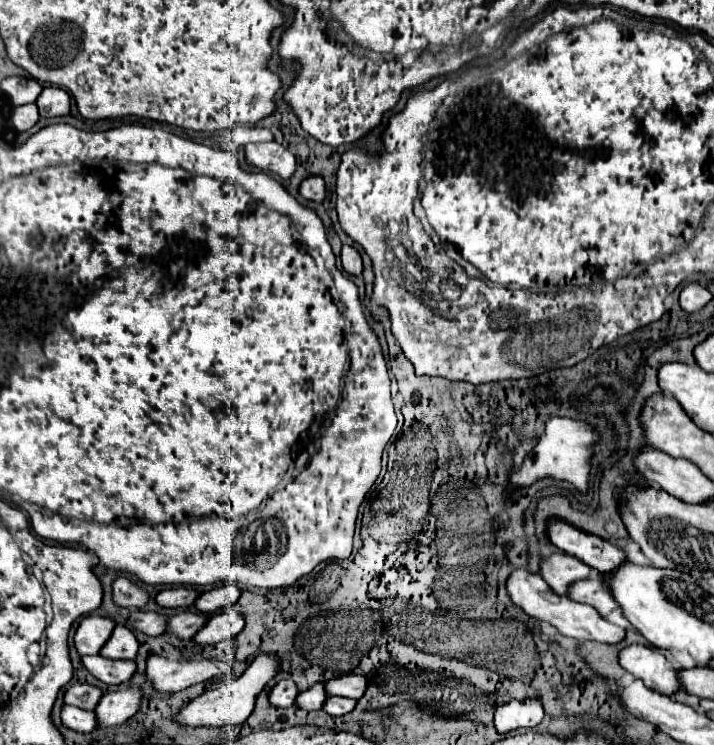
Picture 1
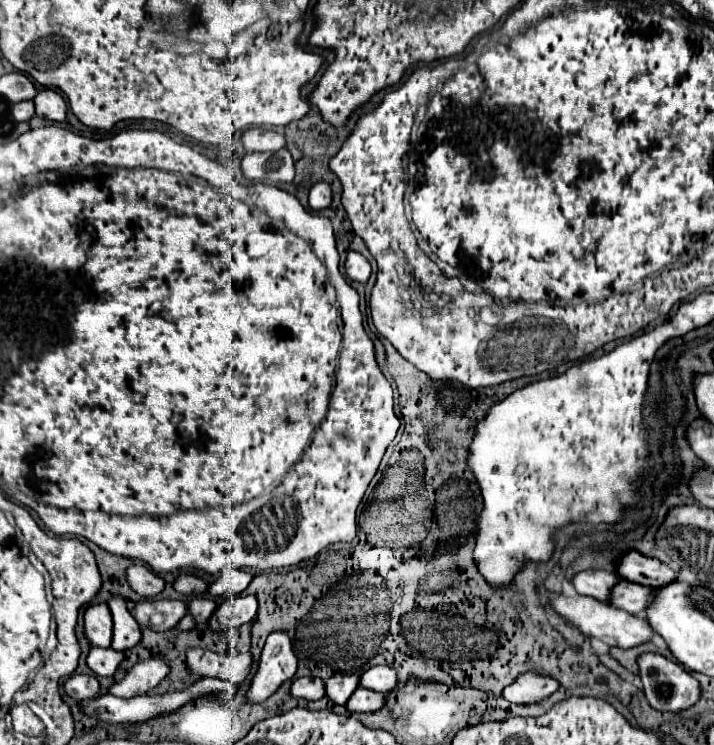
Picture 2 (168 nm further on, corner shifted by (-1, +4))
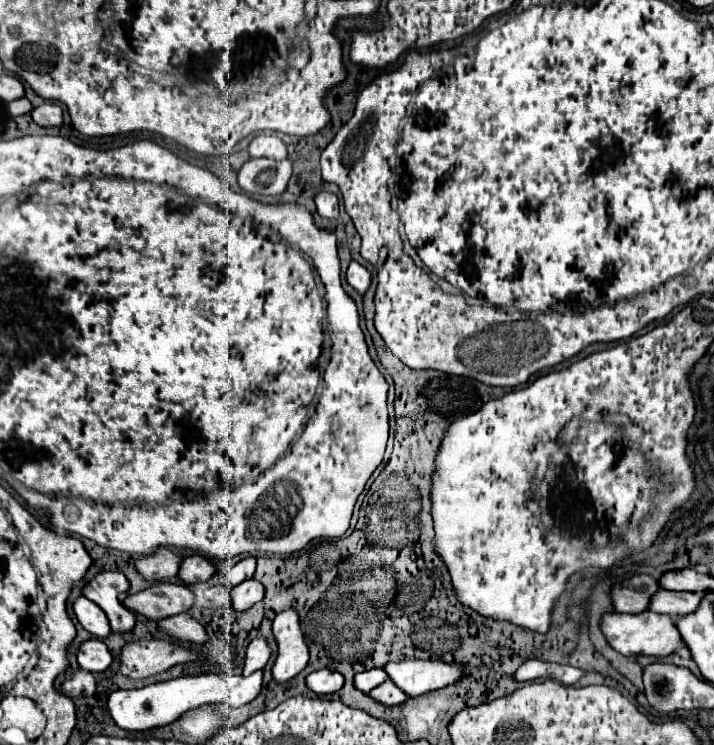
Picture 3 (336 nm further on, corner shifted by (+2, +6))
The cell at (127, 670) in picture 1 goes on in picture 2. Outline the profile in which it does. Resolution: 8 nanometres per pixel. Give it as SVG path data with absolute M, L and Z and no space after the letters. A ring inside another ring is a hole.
M91 648L87 656L87 666L97 674L97 676L113 676L119 664L123 662L125 654L111 650L111 648Z

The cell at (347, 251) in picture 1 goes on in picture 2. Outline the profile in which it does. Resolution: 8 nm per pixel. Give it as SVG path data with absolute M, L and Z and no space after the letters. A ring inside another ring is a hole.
M349 250L347 258L345 258L345 272L351 280L357 280L357 282L365 284L369 274L371 274L371 264L359 252Z

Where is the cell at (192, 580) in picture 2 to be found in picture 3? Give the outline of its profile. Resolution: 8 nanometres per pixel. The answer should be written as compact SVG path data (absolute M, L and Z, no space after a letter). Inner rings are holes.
M194 554L184 558L178 576L182 578L182 582L186 584L196 584L196 582L204 582L208 578L212 578L216 574L216 566L202 554Z

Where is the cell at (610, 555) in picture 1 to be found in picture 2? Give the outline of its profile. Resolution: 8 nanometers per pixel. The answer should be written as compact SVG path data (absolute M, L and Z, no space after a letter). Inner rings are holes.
M629 550L629 552L621 554L617 574L625 580L631 580L631 582L637 582L643 586L651 586L651 588L659 588L659 586L665 586L667 582L675 580L675 572L667 564L663 564L661 560L655 560L655 558L647 558L643 554L639 554L637 550Z

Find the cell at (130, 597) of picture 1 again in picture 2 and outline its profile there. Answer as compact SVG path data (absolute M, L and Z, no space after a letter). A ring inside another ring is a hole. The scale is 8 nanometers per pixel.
M135 564L127 568L127 582L143 598L155 598L165 586L165 580L143 564Z

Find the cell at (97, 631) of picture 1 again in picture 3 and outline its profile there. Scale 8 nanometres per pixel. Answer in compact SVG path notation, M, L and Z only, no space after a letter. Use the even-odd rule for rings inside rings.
M84 596L76 598L74 604L72 604L72 610L74 610L78 622L82 624L82 628L88 630L92 636L106 638L112 632L112 628L108 624L108 618L102 612L102 608L96 606L94 602L90 602L88 598L84 598Z

